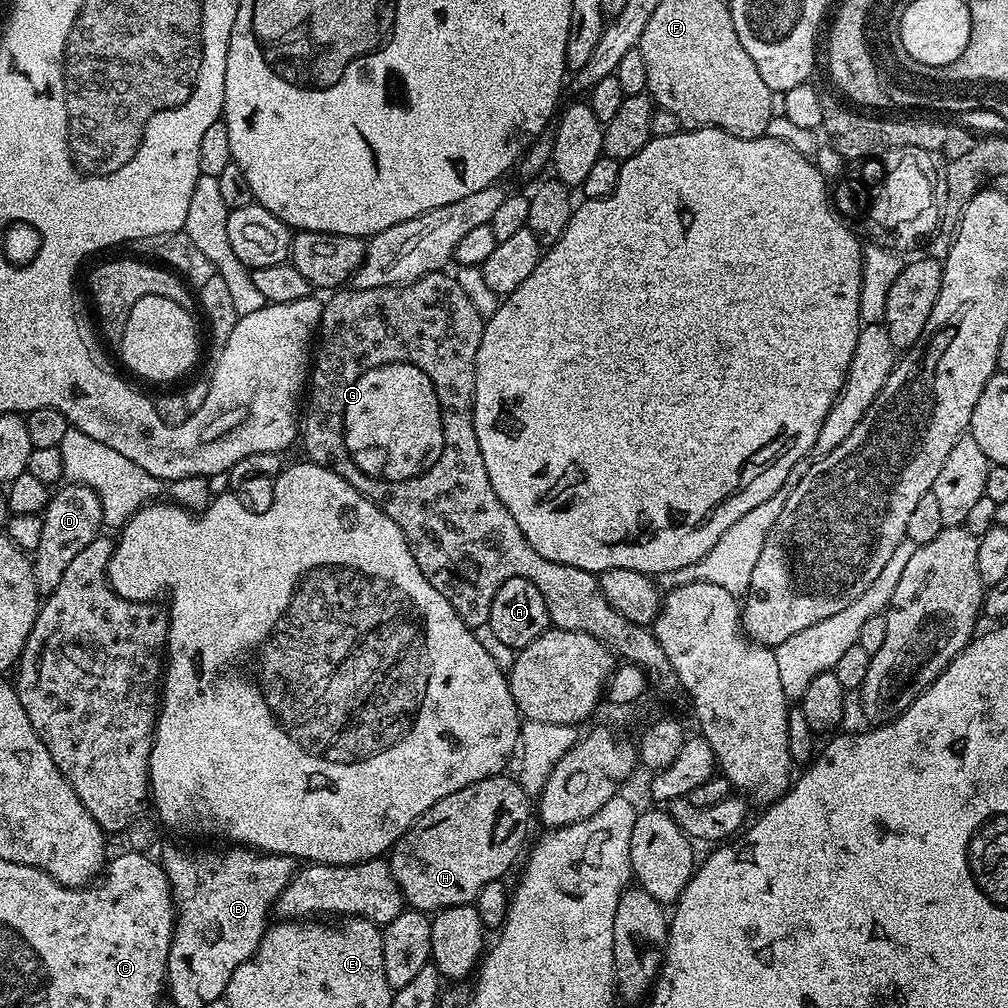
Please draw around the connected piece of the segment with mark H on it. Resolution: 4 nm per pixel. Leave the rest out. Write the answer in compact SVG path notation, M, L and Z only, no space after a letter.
M508 774L482 778L454 794L446 794L426 810L397 838L387 857L388 868L398 882L405 905L417 912L435 914L450 906L476 901L486 882L504 880L512 863L519 861L520 847L528 836L528 796L524 788Z

